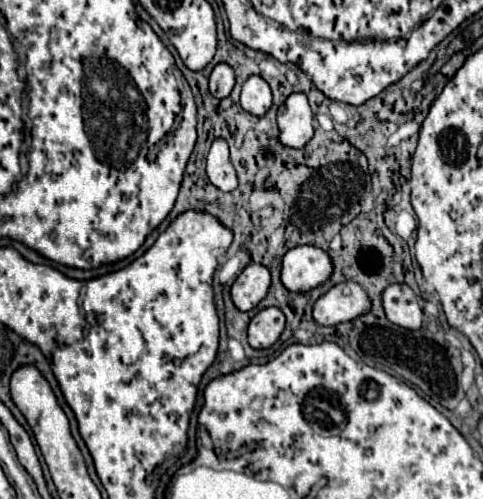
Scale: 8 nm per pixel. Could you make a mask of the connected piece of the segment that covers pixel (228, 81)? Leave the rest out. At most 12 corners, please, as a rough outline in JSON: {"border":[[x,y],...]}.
{"border":[[220,63],[210,75],[210,93],[216,99],[230,95],[234,71]]}

